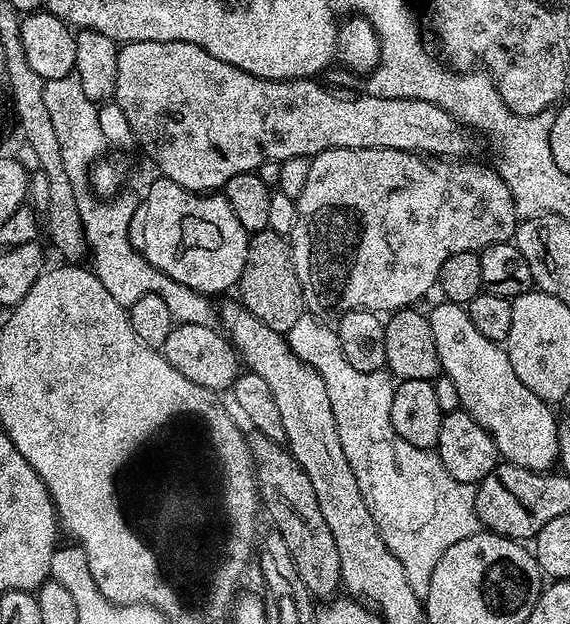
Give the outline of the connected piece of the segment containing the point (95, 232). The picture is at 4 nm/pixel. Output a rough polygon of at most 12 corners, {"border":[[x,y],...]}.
{"border":[[78,75],[43,84],[92,269],[122,308],[159,293],[177,324],[214,325],[209,296],[131,245],[137,196],[99,199],[108,146]]}

